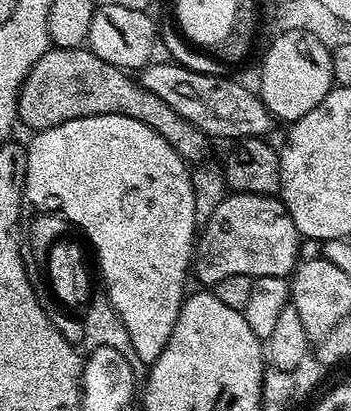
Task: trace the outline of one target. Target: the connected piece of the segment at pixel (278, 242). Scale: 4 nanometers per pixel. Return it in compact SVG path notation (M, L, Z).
M230 193L215 208L214 215L200 231L195 242L195 253L191 259L191 270L202 282L202 287L212 288L216 286L223 276L251 276L262 278L263 276L279 276L280 278L292 275L299 261L299 246L301 237L295 228L295 220L291 220L289 213L285 211L285 204L280 197L268 194L238 194Z

